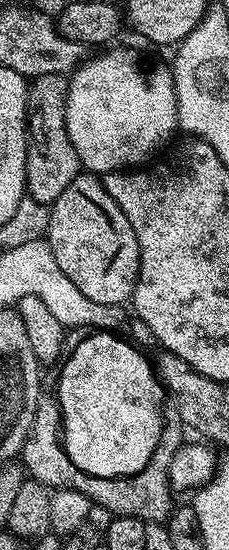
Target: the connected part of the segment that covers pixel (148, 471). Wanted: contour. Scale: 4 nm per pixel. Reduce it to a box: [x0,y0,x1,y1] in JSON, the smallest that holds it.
[19,399,187,517]

